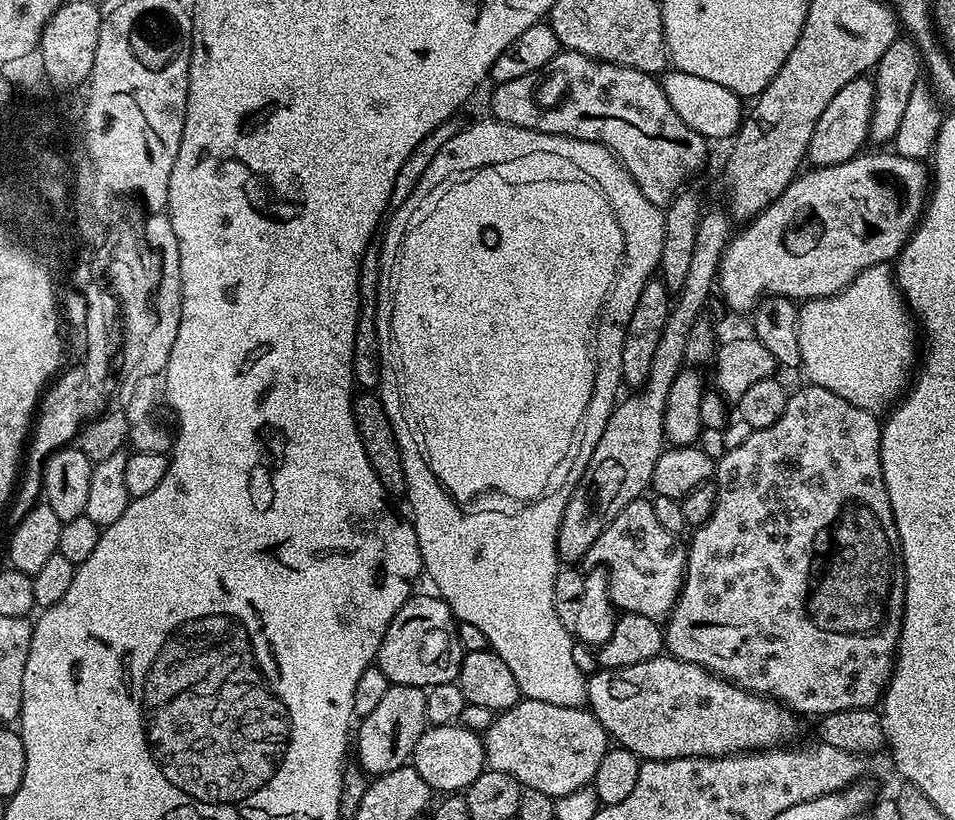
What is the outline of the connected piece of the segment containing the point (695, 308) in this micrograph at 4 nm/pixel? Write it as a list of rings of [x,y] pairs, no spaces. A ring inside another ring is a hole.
[[[723,207],[700,217],[694,234],[694,254],[690,254],[690,267],[686,279],[682,281],[682,290],[674,294],[668,309],[666,326],[662,326],[662,338],[658,338],[658,347],[654,350],[654,359],[650,365],[650,376],[641,388],[635,389],[632,396],[625,395],[610,414],[598,446],[582,474],[580,483],[571,489],[568,501],[558,526],[556,553],[568,566],[579,565],[587,557],[590,546],[598,542],[598,534],[622,514],[630,502],[641,499],[649,491],[654,474],[654,462],[658,462],[666,447],[664,438],[664,411],[670,386],[678,374],[685,371],[684,355],[686,342],[690,338],[690,329],[694,322],[705,315],[708,295],[714,292],[718,280],[720,259],[724,256],[732,229],[730,217]]]

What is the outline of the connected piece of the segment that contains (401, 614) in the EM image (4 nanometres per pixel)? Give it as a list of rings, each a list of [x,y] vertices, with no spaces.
[[[413,594],[402,606],[402,610],[394,614],[390,626],[386,626],[386,638],[382,638],[382,646],[378,650],[374,664],[382,670],[382,674],[386,674],[389,684],[414,686],[427,690],[439,684],[453,683],[459,677],[465,650],[458,638],[458,621],[452,615],[450,606],[445,600],[440,599],[439,595],[431,595]]]

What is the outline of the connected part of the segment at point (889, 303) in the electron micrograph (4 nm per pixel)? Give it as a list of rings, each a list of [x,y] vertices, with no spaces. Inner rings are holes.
[[[887,263],[875,264],[862,270],[862,274],[841,292],[807,301],[800,308],[798,346],[802,350],[800,368],[808,375],[808,384],[822,386],[830,390],[830,394],[838,394],[838,398],[846,398],[846,402],[867,412],[880,414],[895,405],[914,376],[914,365],[918,360],[918,328],[913,313],[896,287],[893,269]]]

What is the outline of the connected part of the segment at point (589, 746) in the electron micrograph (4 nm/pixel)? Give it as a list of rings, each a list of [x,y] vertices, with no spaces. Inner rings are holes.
[[[523,698],[513,708],[499,713],[496,721],[482,733],[482,739],[484,759],[491,771],[510,774],[523,787],[542,790],[542,794],[553,798],[569,796],[589,787],[598,770],[598,762],[602,762],[610,747],[608,731],[587,707],[554,706],[554,702]]]

